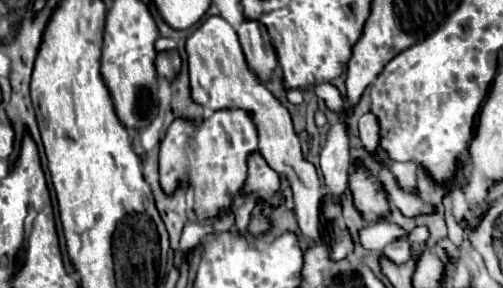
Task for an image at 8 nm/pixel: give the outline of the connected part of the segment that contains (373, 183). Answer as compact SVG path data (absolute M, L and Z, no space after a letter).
M362 170L350 174L348 186L354 194L354 206L362 212L366 220L378 220L378 216L388 214L388 196L380 190L376 176L368 176Z

